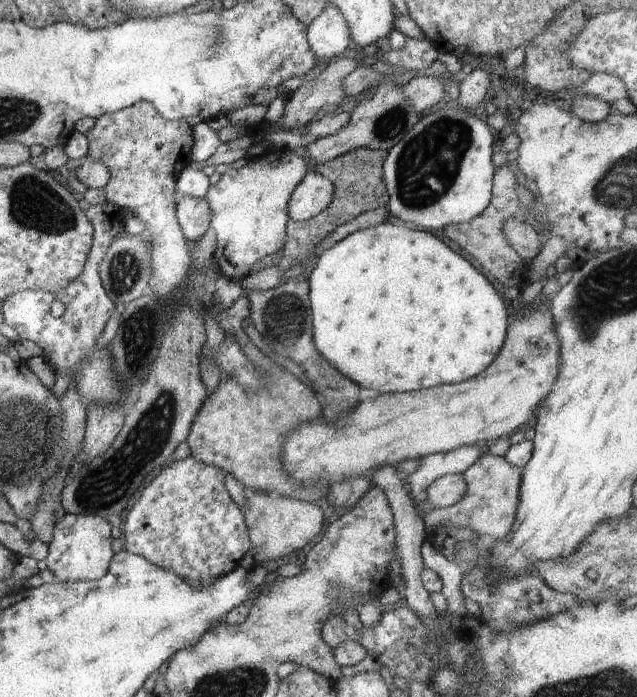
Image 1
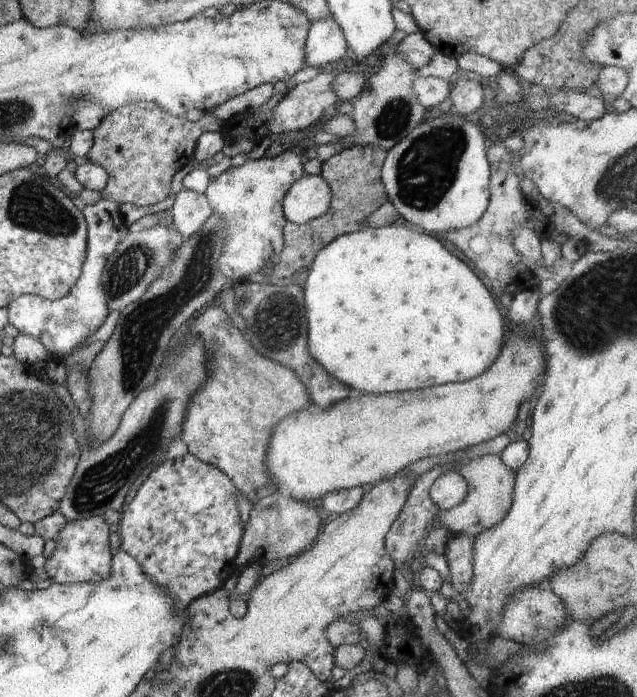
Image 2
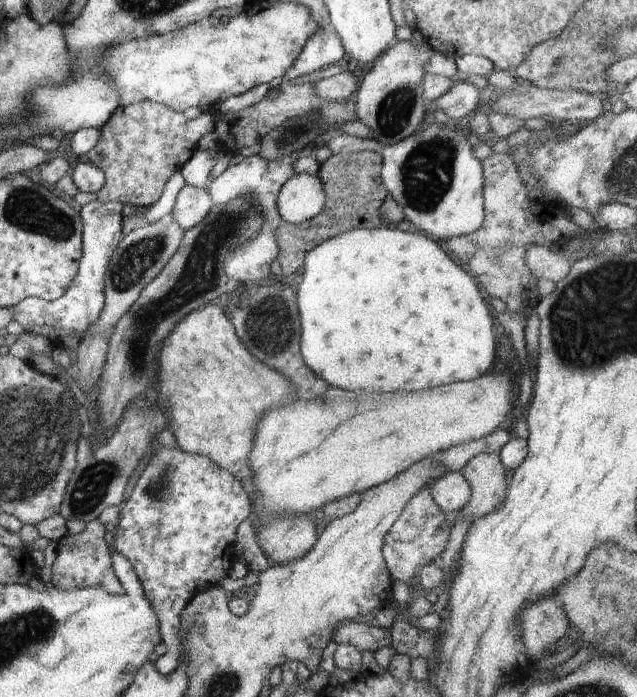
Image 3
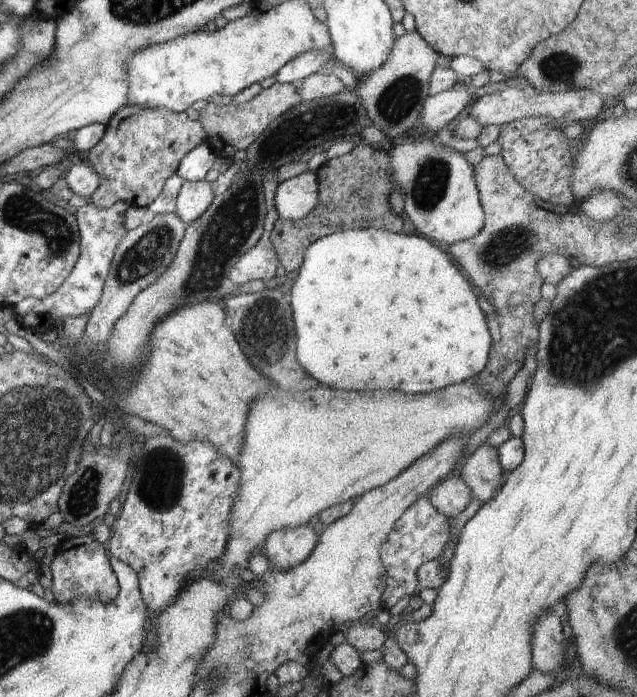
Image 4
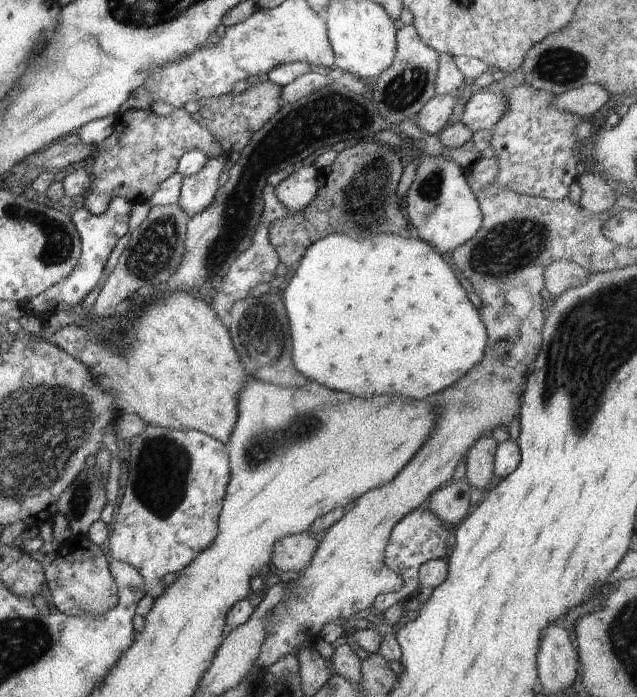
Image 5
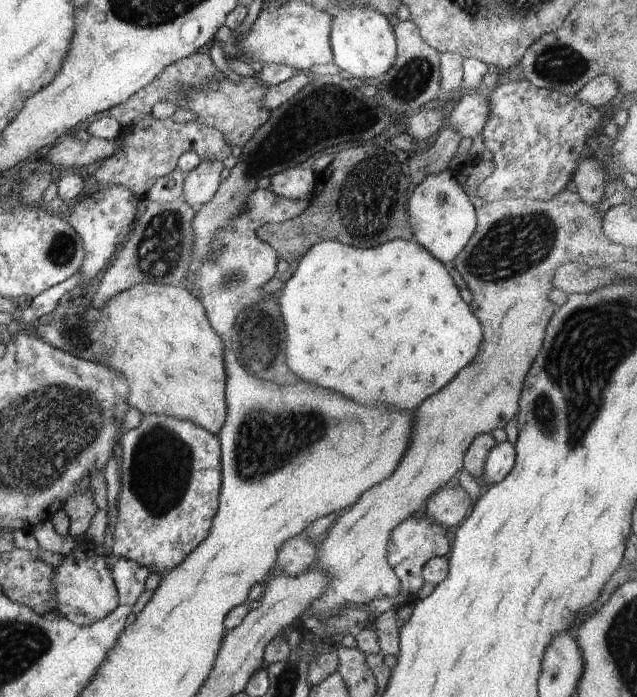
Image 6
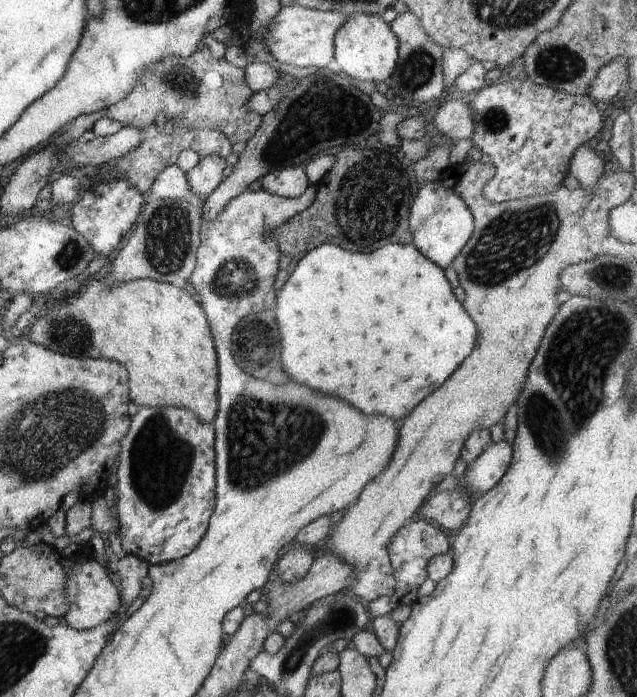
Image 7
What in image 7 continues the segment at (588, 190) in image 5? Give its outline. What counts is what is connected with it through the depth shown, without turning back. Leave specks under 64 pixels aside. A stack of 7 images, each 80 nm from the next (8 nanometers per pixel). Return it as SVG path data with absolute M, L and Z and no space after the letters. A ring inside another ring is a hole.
M582 144L576 148L570 166L568 166L568 173L580 183L580 188L586 190L594 190L598 180L602 178L605 173L605 162L599 158L593 150L588 146Z

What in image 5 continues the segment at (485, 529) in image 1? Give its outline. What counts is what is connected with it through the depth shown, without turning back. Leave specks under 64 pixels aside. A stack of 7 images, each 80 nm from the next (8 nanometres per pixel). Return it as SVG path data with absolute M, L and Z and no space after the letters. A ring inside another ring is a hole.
M490 436L481 437L467 454L465 481L472 487L488 492L496 482L494 474L494 456L497 443Z

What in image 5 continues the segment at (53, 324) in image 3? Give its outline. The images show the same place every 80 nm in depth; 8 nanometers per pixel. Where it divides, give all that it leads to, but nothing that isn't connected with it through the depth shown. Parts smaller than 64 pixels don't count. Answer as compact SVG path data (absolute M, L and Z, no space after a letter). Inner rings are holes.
M116 196L110 200L108 208L104 214L96 215L81 205L78 205L70 213L72 224L74 224L78 237L81 242L81 256L78 264L68 278L58 282L52 286L48 291L45 291L39 296L24 300L20 302L22 310L28 316L34 316L42 320L44 325L47 324L48 317L58 309L73 308L85 300L92 290L99 284L100 278L107 265L109 256L116 246L118 240L122 238L129 231L130 210L132 209L132 202Z

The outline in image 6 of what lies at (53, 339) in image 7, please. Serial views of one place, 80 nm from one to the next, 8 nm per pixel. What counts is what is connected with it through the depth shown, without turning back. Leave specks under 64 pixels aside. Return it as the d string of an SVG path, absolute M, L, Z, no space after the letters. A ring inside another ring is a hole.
M155 281L140 284L126 292L120 292L98 309L100 320L90 322L79 315L65 315L61 319L35 323L31 333L46 340L48 344L80 359L112 368L128 384L128 408L135 408L142 416L170 416L186 420L204 431L218 436L224 428L228 408L226 392L226 370L224 370L224 342L222 336L212 328L200 298L193 290L157 284Z

